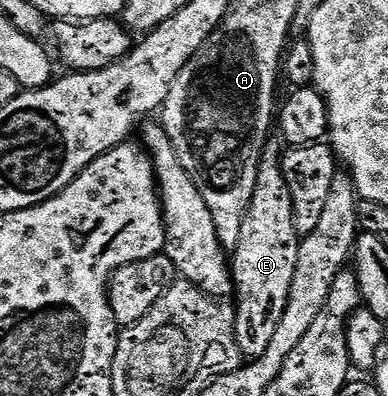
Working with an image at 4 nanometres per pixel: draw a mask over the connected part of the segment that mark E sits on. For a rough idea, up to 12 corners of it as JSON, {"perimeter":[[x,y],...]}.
{"perimeter":[[261,152],[231,251],[233,326],[245,359],[267,351],[301,237],[281,166]]}

